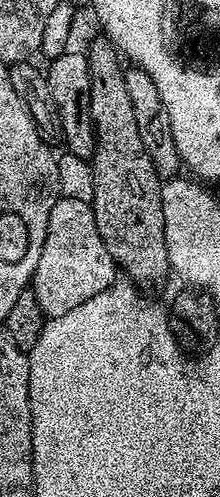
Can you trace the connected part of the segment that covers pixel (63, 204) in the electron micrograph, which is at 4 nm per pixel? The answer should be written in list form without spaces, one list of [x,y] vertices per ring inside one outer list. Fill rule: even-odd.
[[[61,197],[49,213],[49,229],[45,245],[41,249],[41,261],[31,278],[30,290],[36,295],[37,305],[47,307],[47,311],[67,313],[67,307],[83,303],[87,295],[95,295],[99,287],[111,279],[115,263],[107,263],[111,255],[103,255],[105,245],[101,233],[97,233],[97,221],[90,202]]]

